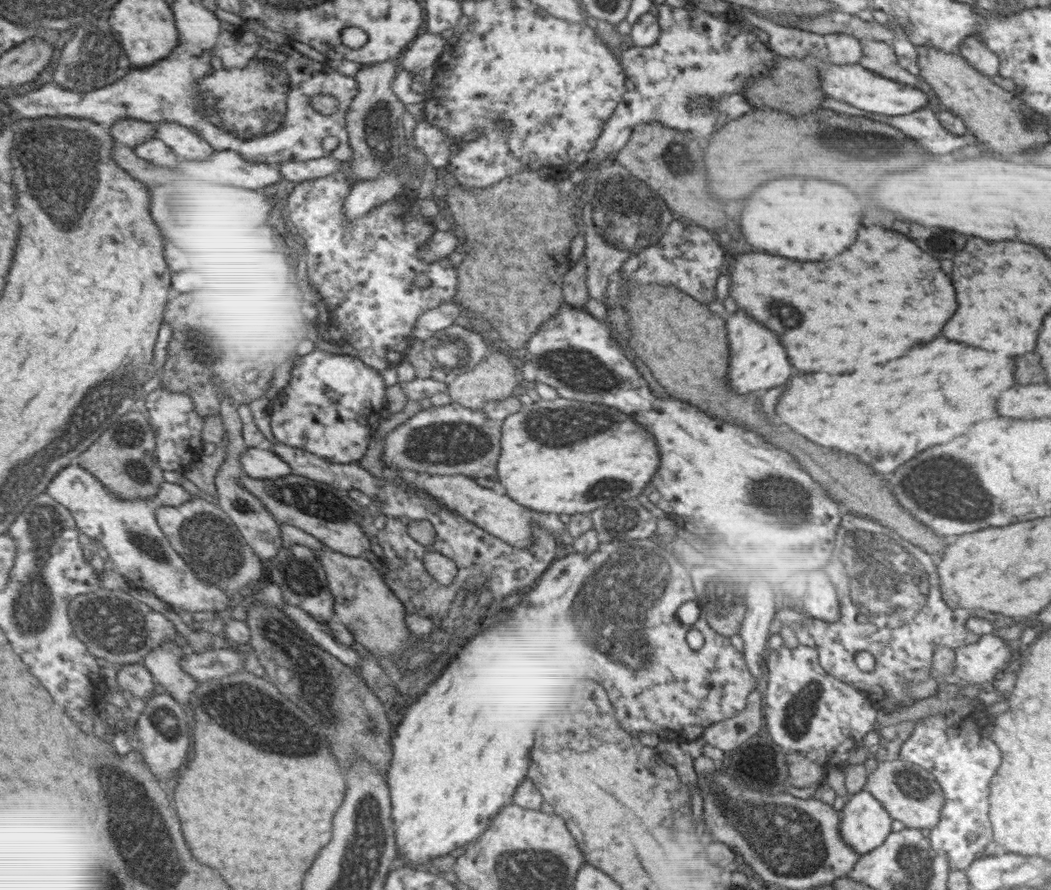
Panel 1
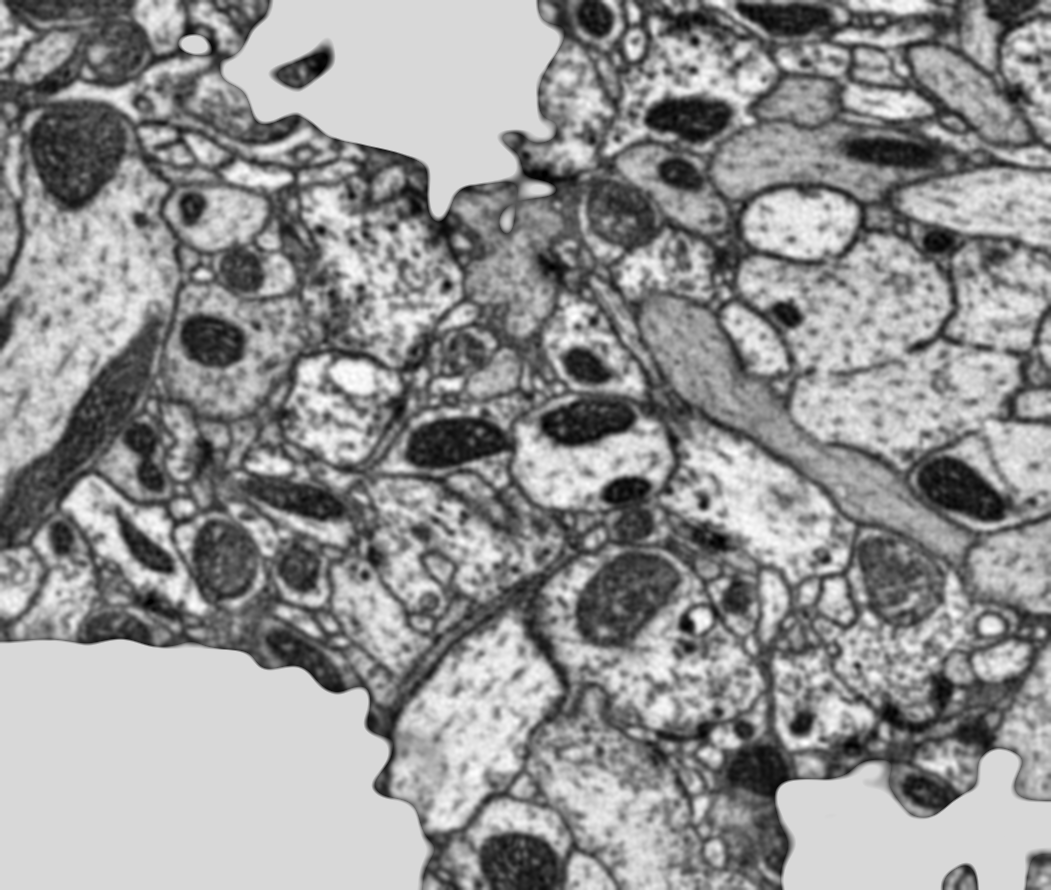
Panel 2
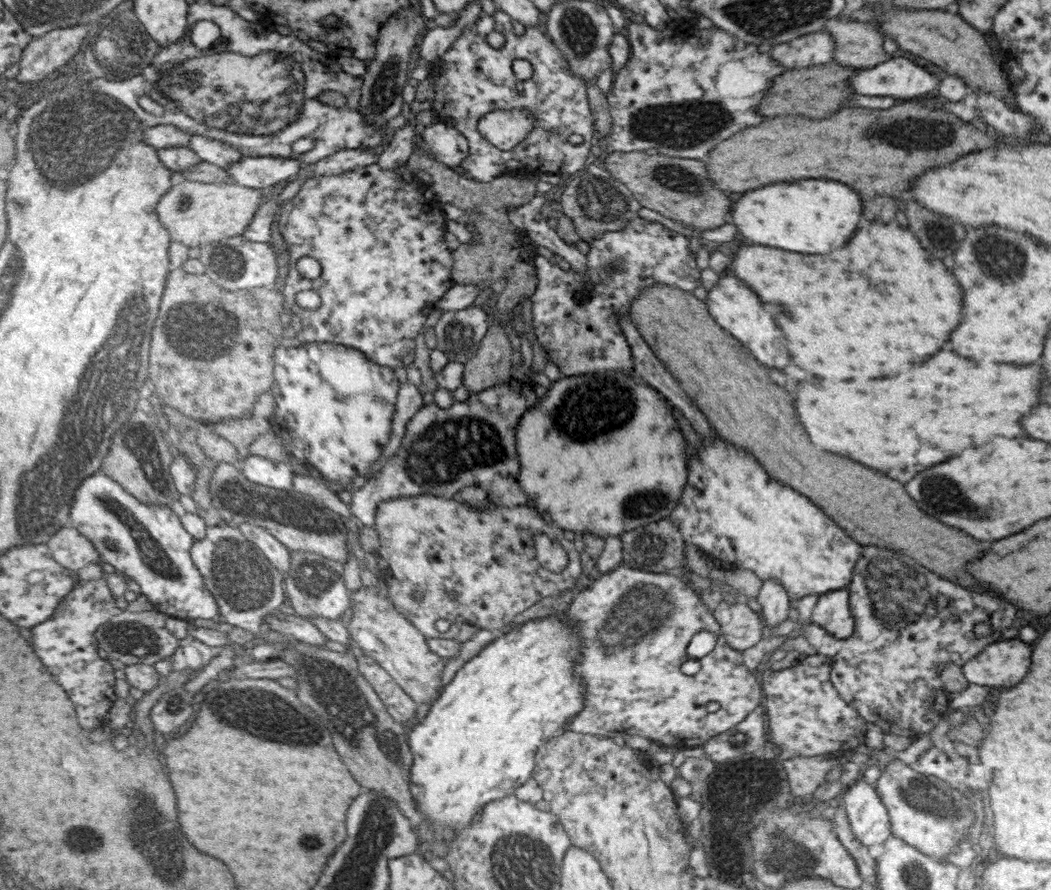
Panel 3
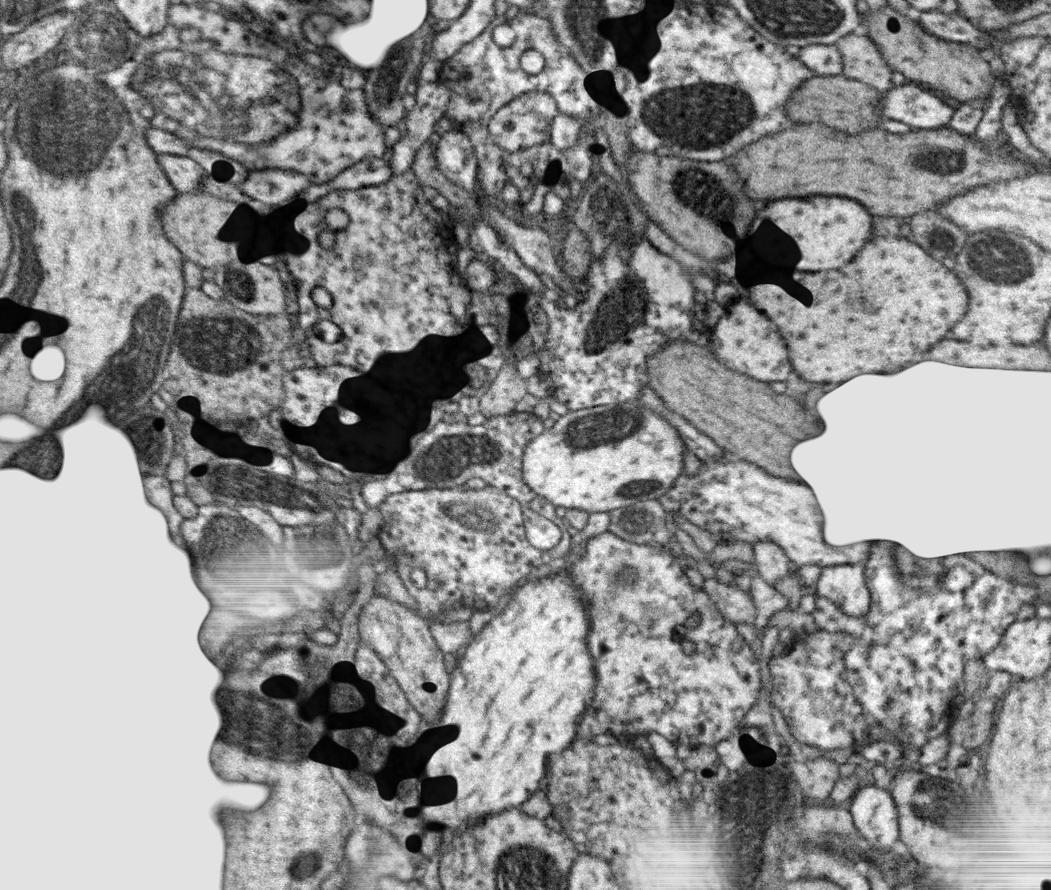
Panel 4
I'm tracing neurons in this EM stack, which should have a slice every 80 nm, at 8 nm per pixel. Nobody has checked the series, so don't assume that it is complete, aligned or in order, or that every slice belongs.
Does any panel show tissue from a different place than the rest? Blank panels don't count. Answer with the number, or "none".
none

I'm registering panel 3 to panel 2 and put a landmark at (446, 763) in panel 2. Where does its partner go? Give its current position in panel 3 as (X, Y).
(459, 767)

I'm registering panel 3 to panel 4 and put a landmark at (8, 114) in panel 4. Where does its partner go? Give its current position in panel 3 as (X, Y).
(25, 118)

